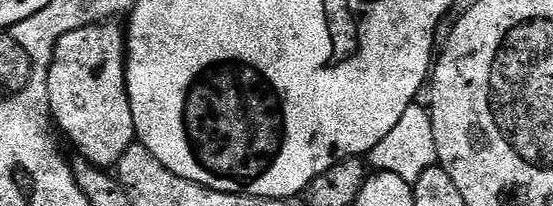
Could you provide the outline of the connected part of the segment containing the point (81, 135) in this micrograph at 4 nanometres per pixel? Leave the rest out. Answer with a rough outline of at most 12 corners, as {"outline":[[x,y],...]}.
{"outline":[[95,23],[56,43],[54,122],[111,169],[136,142],[127,37]]}

